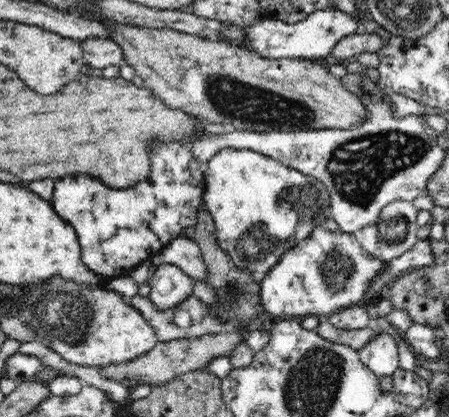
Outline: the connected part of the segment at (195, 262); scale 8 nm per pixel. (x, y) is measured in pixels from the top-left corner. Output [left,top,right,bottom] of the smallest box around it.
[152,235,209,282]

